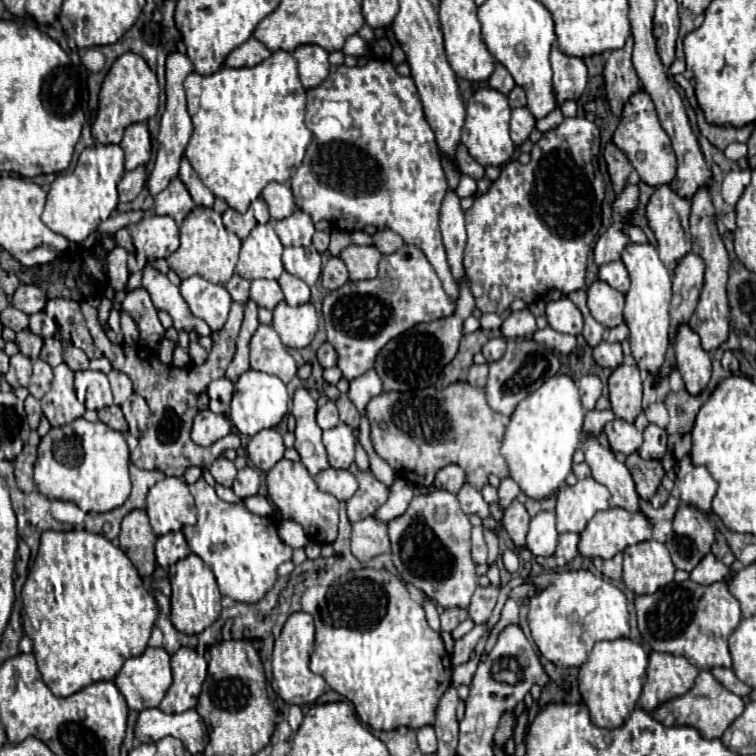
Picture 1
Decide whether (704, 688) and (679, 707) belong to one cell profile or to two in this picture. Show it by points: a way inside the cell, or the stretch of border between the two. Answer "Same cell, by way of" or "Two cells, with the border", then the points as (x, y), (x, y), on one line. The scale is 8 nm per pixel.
Same cell, by way of (690, 697)

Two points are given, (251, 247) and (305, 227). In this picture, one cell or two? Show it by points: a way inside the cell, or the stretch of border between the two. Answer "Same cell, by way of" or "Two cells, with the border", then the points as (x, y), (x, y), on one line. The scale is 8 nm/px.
Two cells, with the border (273, 221), (276, 234), (278, 235), (280, 242), (283, 244), (283, 247)

